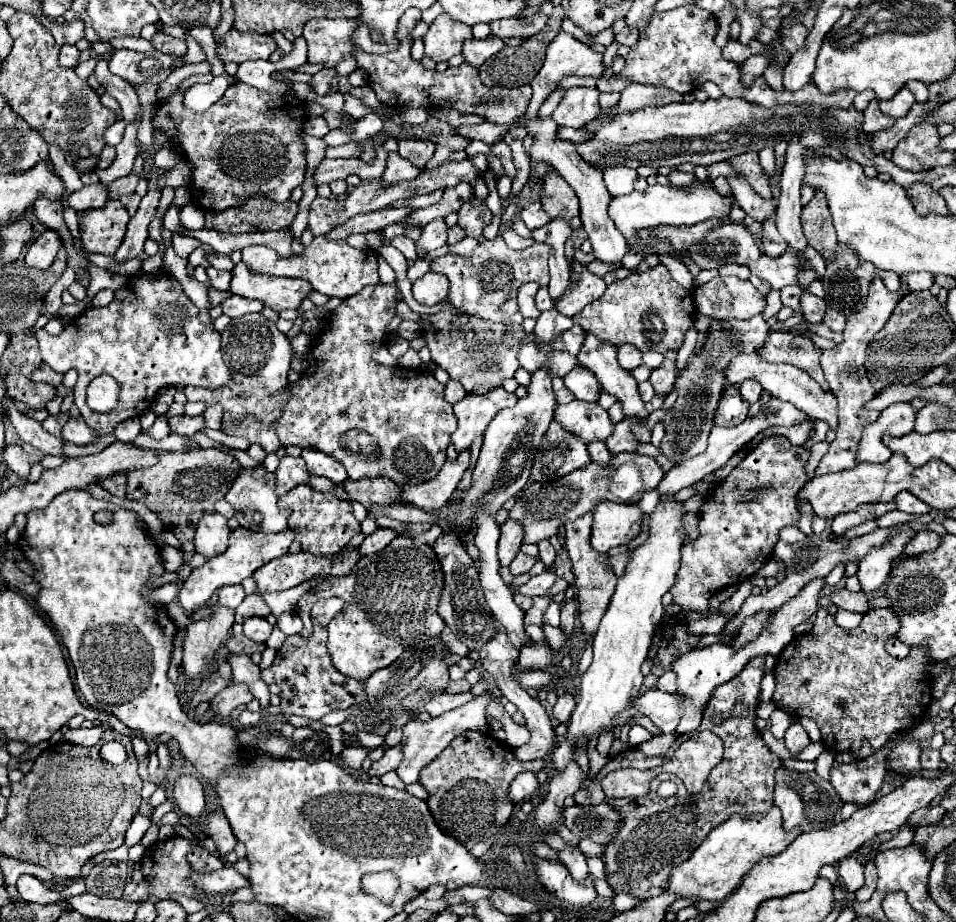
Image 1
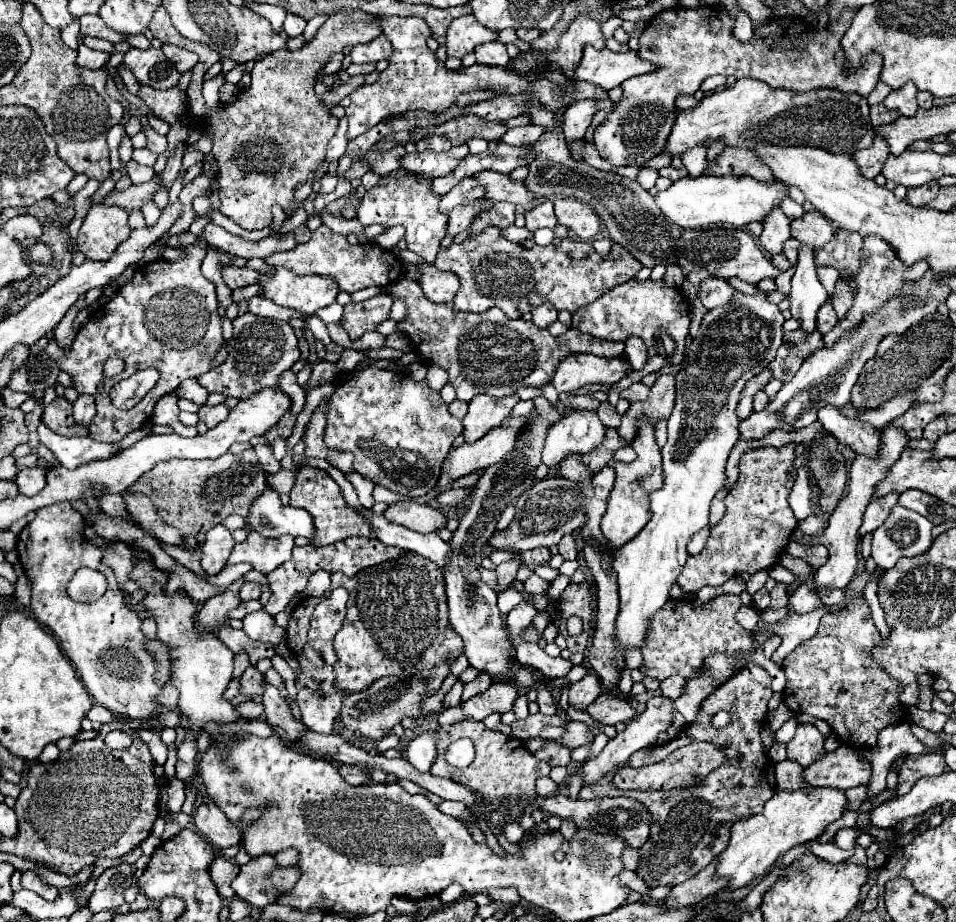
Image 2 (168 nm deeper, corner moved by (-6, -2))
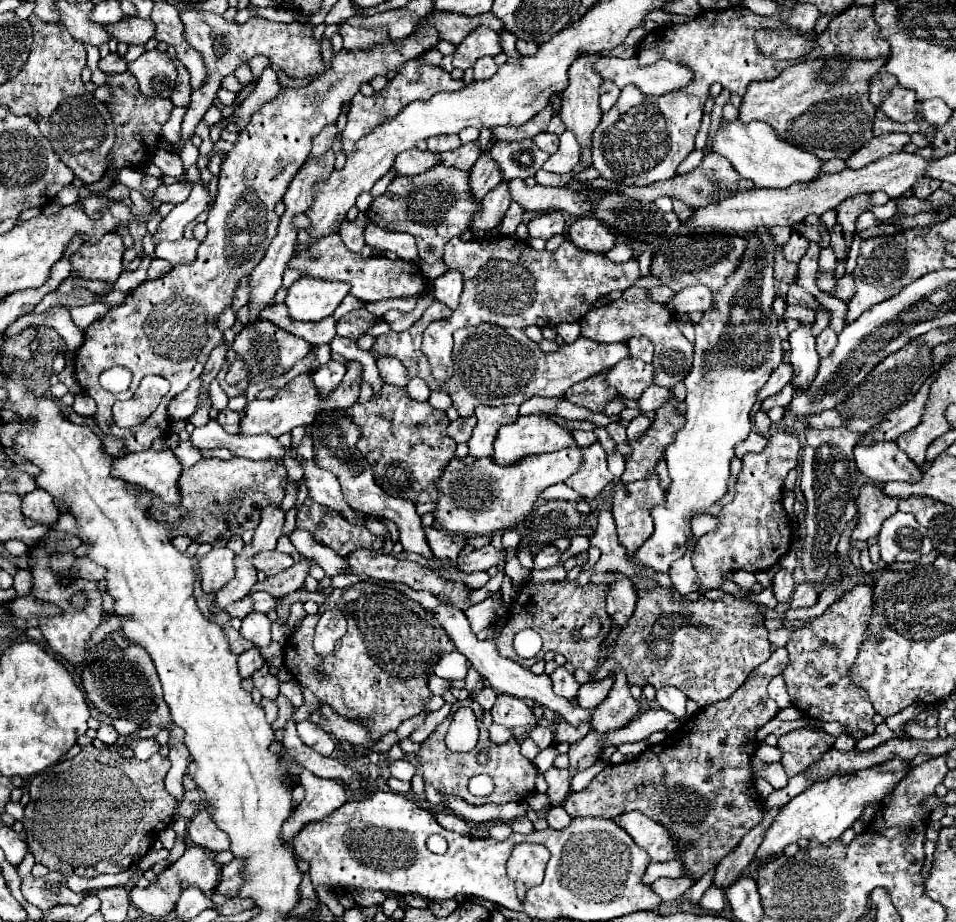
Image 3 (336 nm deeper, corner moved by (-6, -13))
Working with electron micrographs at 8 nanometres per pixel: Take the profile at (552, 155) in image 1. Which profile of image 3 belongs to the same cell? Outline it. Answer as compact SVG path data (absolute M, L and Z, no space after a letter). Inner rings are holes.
M423 55L407 61L407 65L401 67L401 71L387 83L387 87L371 97L365 97L361 93L357 93L351 101L351 109L347 113L347 125L341 133L341 149L345 155L353 155L355 153L355 143L369 135L375 127L383 125L387 119L393 119L401 109L403 109L403 101L427 101L431 99L433 95L437 93L443 93L443 91L461 91L465 87L463 79L455 81L451 79L451 75L447 71L443 71L441 67L429 67L425 61L423 61Z

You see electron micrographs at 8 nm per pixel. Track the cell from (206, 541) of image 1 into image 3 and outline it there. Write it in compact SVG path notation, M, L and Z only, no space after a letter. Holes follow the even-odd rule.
M219 547L219 549L211 549L199 561L201 587L205 593L217 593L219 587L223 587L229 579L233 579L235 575L233 557L235 553L229 547Z

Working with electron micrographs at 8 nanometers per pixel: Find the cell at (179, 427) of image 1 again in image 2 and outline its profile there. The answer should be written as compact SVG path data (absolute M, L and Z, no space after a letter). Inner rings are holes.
M217 404L217 406L203 406L199 410L199 418L205 420L205 424L209 428L215 428L219 422L223 422L229 414L229 408L225 404Z

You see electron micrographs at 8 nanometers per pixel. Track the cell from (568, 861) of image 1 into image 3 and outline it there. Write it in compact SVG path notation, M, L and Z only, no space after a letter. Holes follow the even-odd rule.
M561 805L551 807L551 809L547 811L545 819L547 819L549 827L553 827L553 829L565 829L565 827L571 823L571 817L567 815L567 811L565 811Z

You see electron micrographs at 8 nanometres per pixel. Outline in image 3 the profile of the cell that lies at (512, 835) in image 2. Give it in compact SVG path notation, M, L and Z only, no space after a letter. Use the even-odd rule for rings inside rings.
M495 823L495 825L489 827L489 835L491 835L493 839L497 839L497 841L507 839L511 833L513 833L513 829L511 829L509 823Z

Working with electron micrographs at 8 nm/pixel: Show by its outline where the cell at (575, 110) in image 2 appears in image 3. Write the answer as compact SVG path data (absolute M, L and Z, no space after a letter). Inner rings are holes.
M567 129L563 135L559 135L559 151L547 159L543 169L551 173L569 173L579 161L579 149L581 147L577 143L575 133Z

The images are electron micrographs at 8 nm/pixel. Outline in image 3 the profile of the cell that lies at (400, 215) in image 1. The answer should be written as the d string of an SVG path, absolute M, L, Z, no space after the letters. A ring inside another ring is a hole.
M435 165L415 177L393 179L387 191L373 199L367 217L381 229L411 233L417 239L419 257L433 265L441 261L447 241L469 229L467 219L471 219L471 211L479 207L479 203L467 199L467 175L467 171Z

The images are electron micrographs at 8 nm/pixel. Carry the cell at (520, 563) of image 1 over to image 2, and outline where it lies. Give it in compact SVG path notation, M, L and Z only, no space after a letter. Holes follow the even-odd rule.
M535 548L535 550L529 550L529 552L521 552L521 558L525 560L525 564L543 564L551 558L551 552L549 548Z

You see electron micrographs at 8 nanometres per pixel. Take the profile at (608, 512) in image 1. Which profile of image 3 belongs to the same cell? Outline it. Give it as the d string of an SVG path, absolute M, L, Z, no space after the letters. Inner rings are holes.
M651 471L647 477L631 483L623 483L613 493L613 519L617 525L619 543L627 549L627 555L633 555L637 547L641 547L653 533L653 519L651 519L651 507L663 503L663 489L659 485L659 475Z

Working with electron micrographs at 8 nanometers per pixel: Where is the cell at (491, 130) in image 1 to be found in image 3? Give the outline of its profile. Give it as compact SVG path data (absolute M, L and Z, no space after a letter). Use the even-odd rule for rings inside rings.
M539 133L539 135L533 137L533 143L535 143L541 151L553 155L553 153L557 151L557 147L559 147L559 137L553 135L553 133Z

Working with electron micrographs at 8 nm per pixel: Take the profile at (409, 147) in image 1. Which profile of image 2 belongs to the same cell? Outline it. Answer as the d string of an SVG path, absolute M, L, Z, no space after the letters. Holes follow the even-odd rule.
M431 136L431 138L423 138L417 142L417 150L435 150L435 152L445 152L451 148L451 142L445 136Z

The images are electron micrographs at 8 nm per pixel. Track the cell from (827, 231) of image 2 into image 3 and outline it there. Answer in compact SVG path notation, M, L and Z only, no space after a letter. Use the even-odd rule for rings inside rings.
M791 233L791 239L785 243L785 247L783 247L783 255L787 257L787 259L791 259L793 263L797 263L803 255L805 255L805 251L809 249L809 241L807 239L803 239L799 233Z

